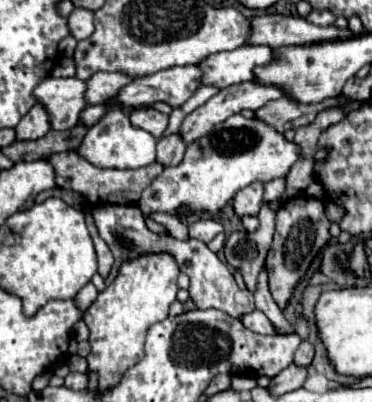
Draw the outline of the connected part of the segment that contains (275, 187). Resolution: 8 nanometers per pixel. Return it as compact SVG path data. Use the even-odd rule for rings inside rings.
M277 178L277 180L271 180L265 184L265 202L271 202L271 200L277 200L281 198L281 194L285 192L285 178Z

